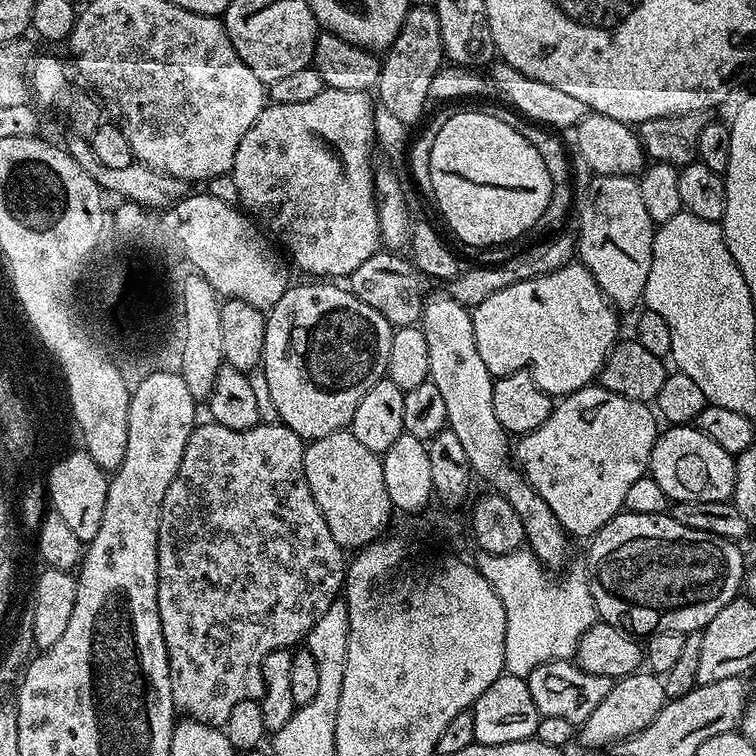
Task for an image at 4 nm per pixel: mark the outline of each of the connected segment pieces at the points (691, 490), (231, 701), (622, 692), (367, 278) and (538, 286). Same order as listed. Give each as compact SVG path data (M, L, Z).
M668 426L657 435L654 450L650 454L648 472L666 490L669 501L679 502L722 502L731 501L734 482L736 481L736 461L714 438L706 438L706 434L695 426Z
M215 422L207 423L197 423L192 429L190 438L186 442L186 450L182 454L182 462L178 466L178 474L174 482L170 482L166 490L166 498L162 498L160 503L160 525L156 547L158 614L162 626L162 638L166 642L173 705L179 711L181 708L184 711L183 715L189 720L223 726L234 711L234 706L238 706L238 702L259 700L263 696L262 662L266 654L279 648L291 649L299 645L307 637L314 622L322 618L322 614L326 614L326 610L341 595L346 571L346 552L338 546L338 542L334 542L334 534L330 534L330 526L326 526L314 502L314 494L310 494L310 486L306 482L304 473L306 444L298 434L294 434L294 430L279 422L273 424L261 422L250 430L230 430Z
M637 670L629 676L619 677L613 683L610 694L606 694L606 698L602 698L602 703L594 709L594 714L579 725L578 740L588 748L604 748L607 744L615 746L650 726L665 703L664 682L657 673Z
M378 250L373 256L366 258L366 262L362 262L362 266L358 266L358 270L354 270L346 280L351 292L359 300L366 302L366 306L374 306L374 310L378 310L378 314L382 314L382 318L386 318L393 329L406 328L419 321L422 297L425 295L420 283L422 277L412 267L411 259L388 250Z
M579 262L567 264L565 268L559 268L557 272L551 272L545 276L514 282L514 286L506 286L506 290L498 290L494 294L490 294L490 298L486 298L486 302L475 305L471 309L471 313L474 322L474 342L478 346L478 354L482 354L482 362L486 362L486 370L490 370L490 374L494 378L509 376L512 372L527 372L534 383L553 398L563 398L571 392L578 391L579 388L589 387L599 377L606 358L616 347L618 337L621 335L621 333L619 334L620 324L616 321L617 309L608 303L607 298L598 286L598 282L594 282L590 270Z

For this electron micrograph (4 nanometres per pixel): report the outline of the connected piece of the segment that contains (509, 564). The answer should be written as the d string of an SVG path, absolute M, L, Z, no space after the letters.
M531 550L484 554L479 558L482 578L494 586L498 598L502 598L502 610L506 610L505 673L527 678L535 668L551 660L575 657L576 643L594 616L587 575L572 572L565 580L551 580L549 569Z

